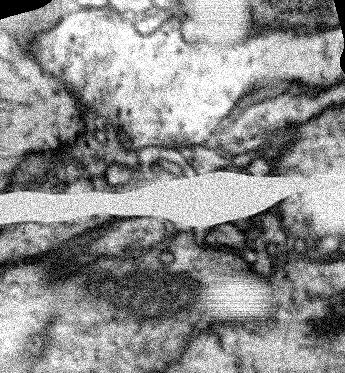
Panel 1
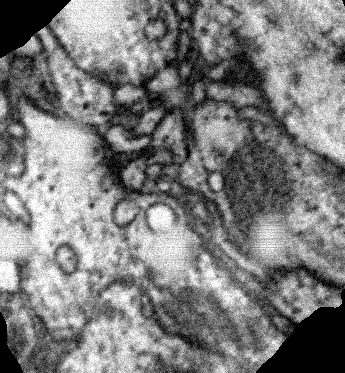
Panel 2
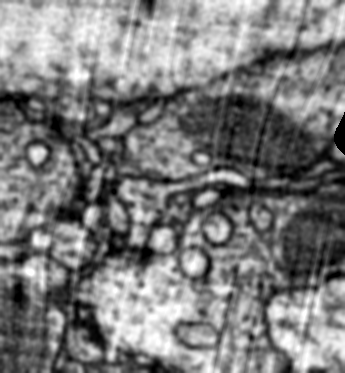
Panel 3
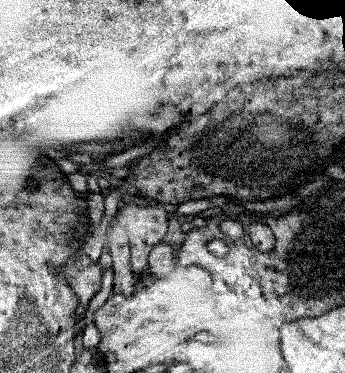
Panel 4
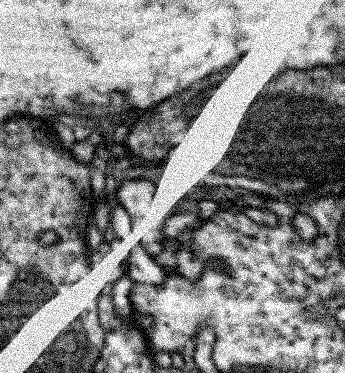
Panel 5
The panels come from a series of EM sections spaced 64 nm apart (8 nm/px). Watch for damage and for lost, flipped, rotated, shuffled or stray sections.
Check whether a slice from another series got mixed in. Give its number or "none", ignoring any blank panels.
none

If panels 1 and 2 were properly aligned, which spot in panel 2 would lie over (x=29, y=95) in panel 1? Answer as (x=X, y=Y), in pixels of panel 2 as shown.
(x=111, y=330)

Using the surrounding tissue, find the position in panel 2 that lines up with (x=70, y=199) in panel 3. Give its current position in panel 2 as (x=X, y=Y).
(x=129, y=87)

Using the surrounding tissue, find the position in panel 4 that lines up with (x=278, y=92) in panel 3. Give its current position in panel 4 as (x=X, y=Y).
(x=268, y=103)

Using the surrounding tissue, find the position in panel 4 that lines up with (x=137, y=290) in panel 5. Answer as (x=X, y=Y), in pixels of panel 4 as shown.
(x=112, y=309)

